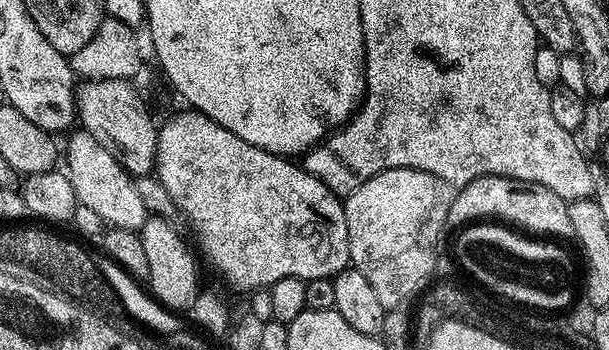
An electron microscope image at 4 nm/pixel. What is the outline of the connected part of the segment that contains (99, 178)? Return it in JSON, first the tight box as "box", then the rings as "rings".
{"box":[63,132,149,231],"rings":[[[76,132],[78,133],[69,149],[66,152],[64,149],[63,164],[66,164],[64,167],[67,169],[71,186],[74,187],[77,203],[90,207],[110,227],[140,231],[142,225],[148,221],[149,213],[143,204],[143,198],[137,193],[134,177],[113,157],[111,150],[99,146],[99,142],[95,142],[89,132]]]}

